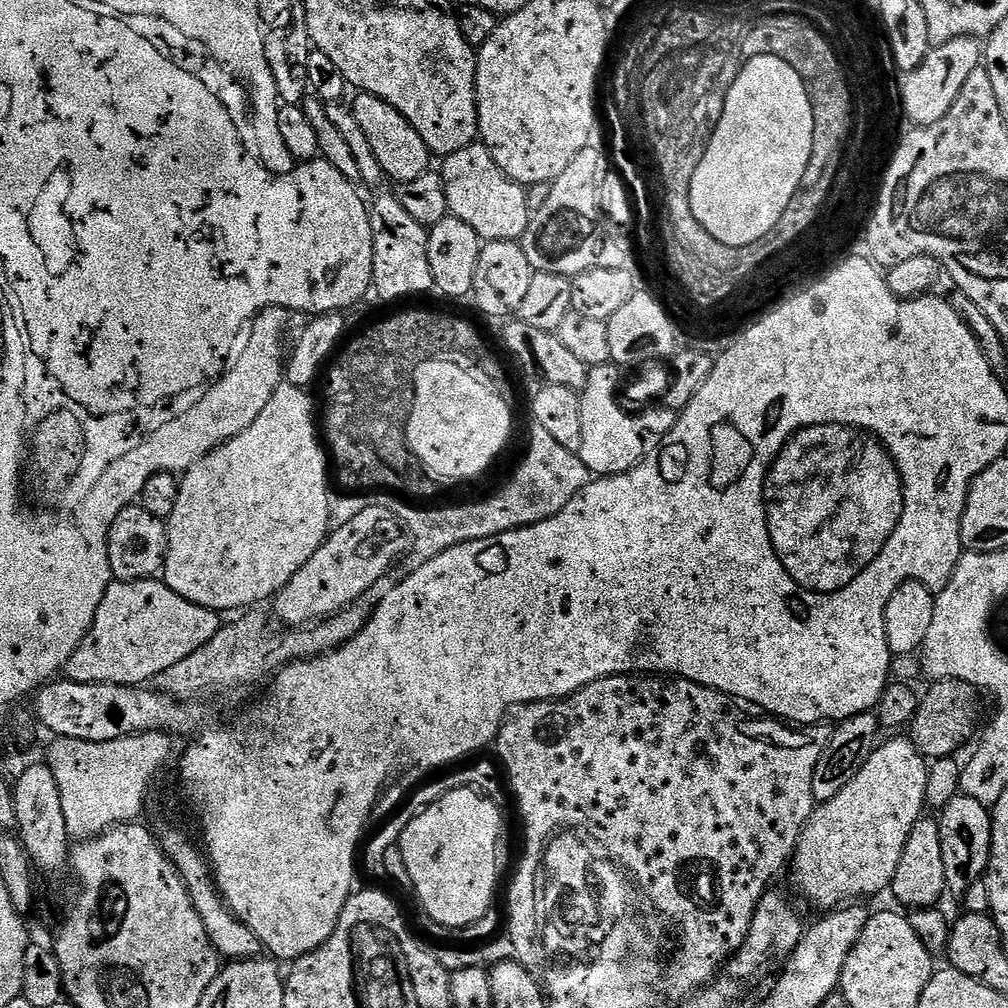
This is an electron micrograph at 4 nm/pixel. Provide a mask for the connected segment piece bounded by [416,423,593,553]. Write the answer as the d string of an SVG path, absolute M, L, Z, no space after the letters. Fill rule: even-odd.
M533 423L531 427L532 437L528 440L528 449L520 465L489 500L476 500L461 508L440 508L437 512L424 512L417 518L416 528L432 539L433 553L453 548L461 543L462 537L464 540L481 540L554 518L566 502L570 502L570 498L577 496L593 479L592 471L579 454L566 450L566 446L555 440L550 430L542 430L540 424Z

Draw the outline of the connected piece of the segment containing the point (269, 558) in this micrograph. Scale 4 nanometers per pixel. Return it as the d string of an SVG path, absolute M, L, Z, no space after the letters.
M282 382L278 390L274 390L274 398L266 402L266 410L262 410L262 414L258 414L258 418L254 418L254 422L250 422L250 426L246 426L242 434L218 445L213 452L206 454L179 477L178 503L174 506L174 514L166 518L168 552L164 556L162 569L162 579L170 586L170 590L174 590L174 594L182 594L182 598L221 614L232 612L235 608L248 610L253 606L260 606L263 600L271 601L276 593L281 592L286 586L286 582L290 582L290 578L294 578L294 574L298 574L298 570L302 570L302 566L306 566L306 562L310 562L310 558L324 545L330 535L330 527L328 528L330 464L326 459L321 437L318 435L317 417L316 420L312 417L312 400L308 395L305 389Z

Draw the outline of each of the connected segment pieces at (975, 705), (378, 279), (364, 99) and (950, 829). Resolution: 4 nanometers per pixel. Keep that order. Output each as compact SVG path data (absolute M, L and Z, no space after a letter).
M937 679L933 684L928 693L923 693L910 725L912 743L929 761L955 757L956 751L977 735L976 719L980 716L981 693L970 682Z
M395 191L384 192L370 200L368 217L372 223L372 288L384 300L404 300L407 296L420 296L436 287L428 257L429 229L402 206Z
M357 91L355 95L350 100L352 113L354 118L358 118L367 140L370 141L370 150L374 150L374 155L378 157L385 177L389 181L396 180L397 185L422 178L422 174L429 171L431 164L428 163L433 163L434 160L426 142L422 142L422 134L418 134L418 130L414 130L414 126L410 126L410 122L406 122L406 118L402 118L402 114L394 110L394 106L390 106L390 102L382 102L382 98L369 92Z
M958 794L939 809L938 823L942 838L942 863L946 865L946 886L951 895L960 898L972 881L981 879L987 873L988 860L992 856L992 813L989 805Z

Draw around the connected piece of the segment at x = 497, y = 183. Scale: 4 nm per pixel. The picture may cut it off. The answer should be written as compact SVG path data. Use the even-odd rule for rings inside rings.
M483 142L471 144L443 157L442 164L446 202L451 215L466 222L466 226L477 232L484 242L519 241L523 237L530 215L525 185L515 184L502 171Z

